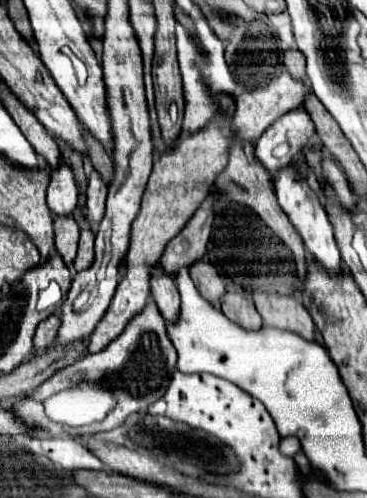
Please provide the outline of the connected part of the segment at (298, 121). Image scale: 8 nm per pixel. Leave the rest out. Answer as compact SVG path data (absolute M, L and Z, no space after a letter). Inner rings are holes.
M304 108L298 110L290 110L288 114L284 114L282 118L278 118L256 142L254 142L254 154L256 160L260 160L260 164L274 174L280 166L286 166L292 162L292 158L302 152L310 140L314 138L316 130L314 124L308 116L308 112ZM280 142L288 142L290 144L290 152L288 158L276 158L274 156L274 148Z

